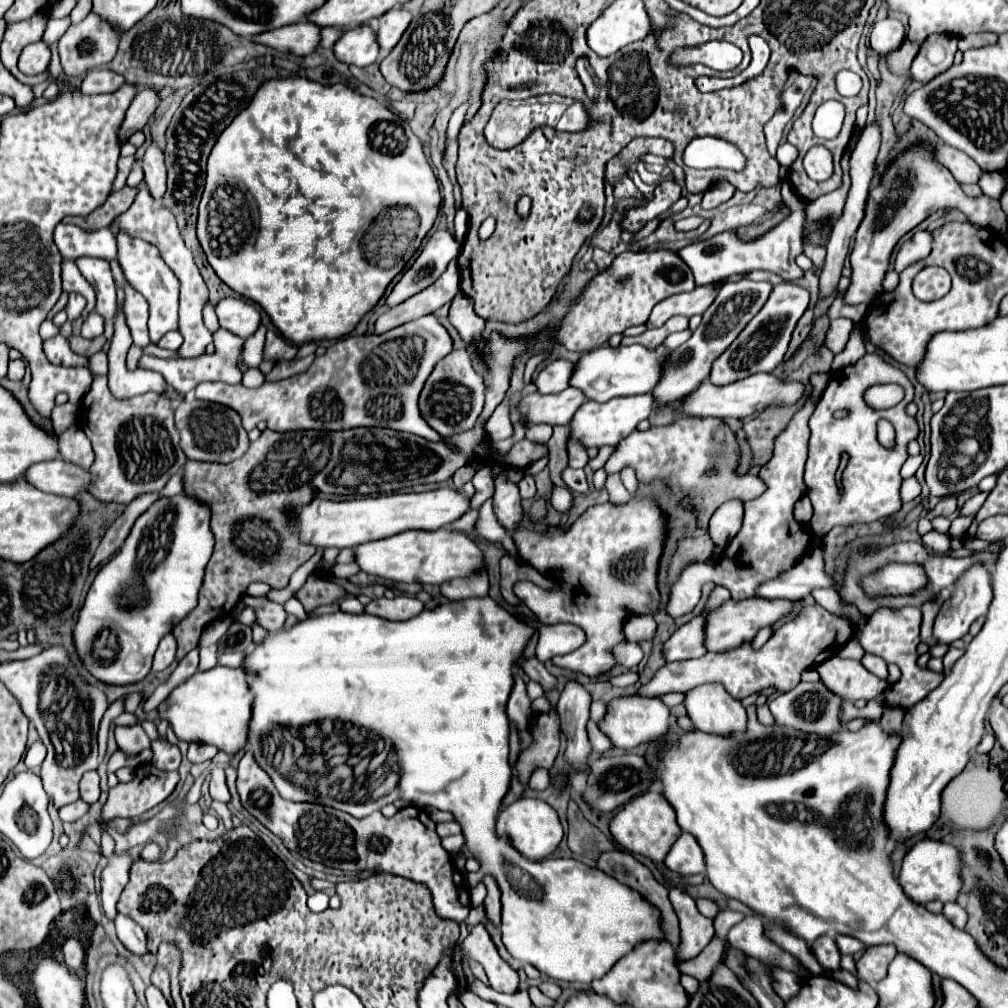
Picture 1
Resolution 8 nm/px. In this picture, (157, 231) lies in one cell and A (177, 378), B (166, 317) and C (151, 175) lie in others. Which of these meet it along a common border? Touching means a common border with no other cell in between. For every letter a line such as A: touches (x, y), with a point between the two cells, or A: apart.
A: touches (190, 358)
B: touches (166, 266)
C: touches (152, 197)

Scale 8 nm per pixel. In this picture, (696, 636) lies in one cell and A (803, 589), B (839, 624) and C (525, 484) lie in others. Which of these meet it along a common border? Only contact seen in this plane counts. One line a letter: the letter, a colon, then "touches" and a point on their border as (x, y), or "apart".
A: apart
B: touches (687, 658)
C: apart

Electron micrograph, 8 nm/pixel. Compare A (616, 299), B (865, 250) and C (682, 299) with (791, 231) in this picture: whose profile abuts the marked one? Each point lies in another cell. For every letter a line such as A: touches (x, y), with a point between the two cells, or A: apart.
A: touches (688, 266)
B: apart
C: touches (707, 284)

